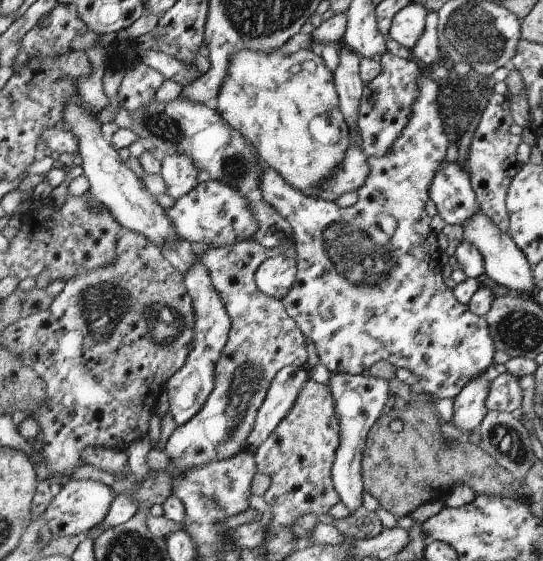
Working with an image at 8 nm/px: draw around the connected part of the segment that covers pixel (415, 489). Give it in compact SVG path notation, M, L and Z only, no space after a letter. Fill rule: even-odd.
M422 390L418 396L414 393L406 409L392 408L372 425L361 461L365 491L377 498L398 520L419 505L445 500L450 489L457 485L468 485L475 494L507 495L512 499L524 497L521 482L500 467L489 452L471 444L465 437L450 445L450 440L440 430L441 419L430 398L431 395ZM396 419L403 424L400 432L390 429L390 422Z

